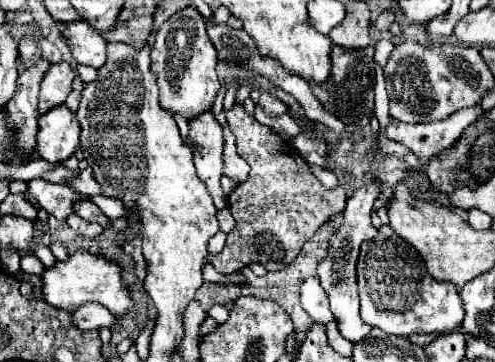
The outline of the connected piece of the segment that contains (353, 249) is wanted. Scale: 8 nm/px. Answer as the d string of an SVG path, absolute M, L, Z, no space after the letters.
M375 182L365 184L357 192L353 192L353 196L347 200L347 208L343 212L345 220L339 226L339 230L329 238L327 256L317 266L317 276L323 284L323 290L327 292L331 312L333 312L335 322L339 326L339 334L353 344L363 340L371 332L371 326L365 324L359 316L359 292L357 292L357 270L355 270L355 266L357 266L361 244L371 240L377 234L377 230L371 224L371 210L373 210L373 202L375 202L377 196L379 196L379 186Z

